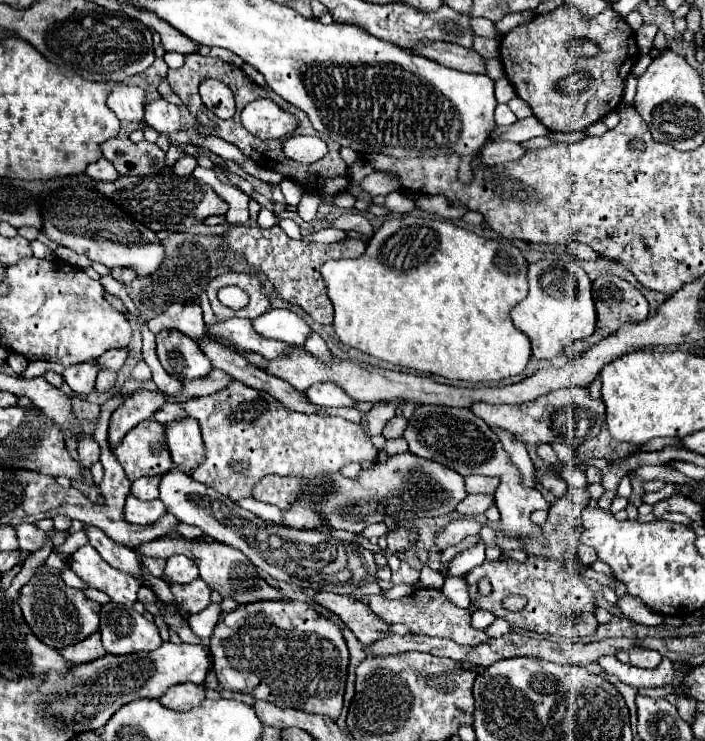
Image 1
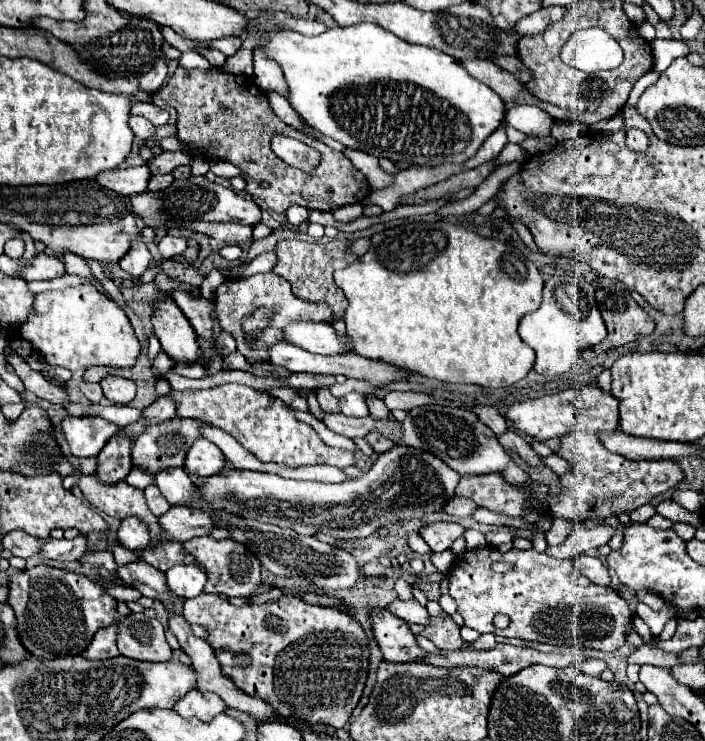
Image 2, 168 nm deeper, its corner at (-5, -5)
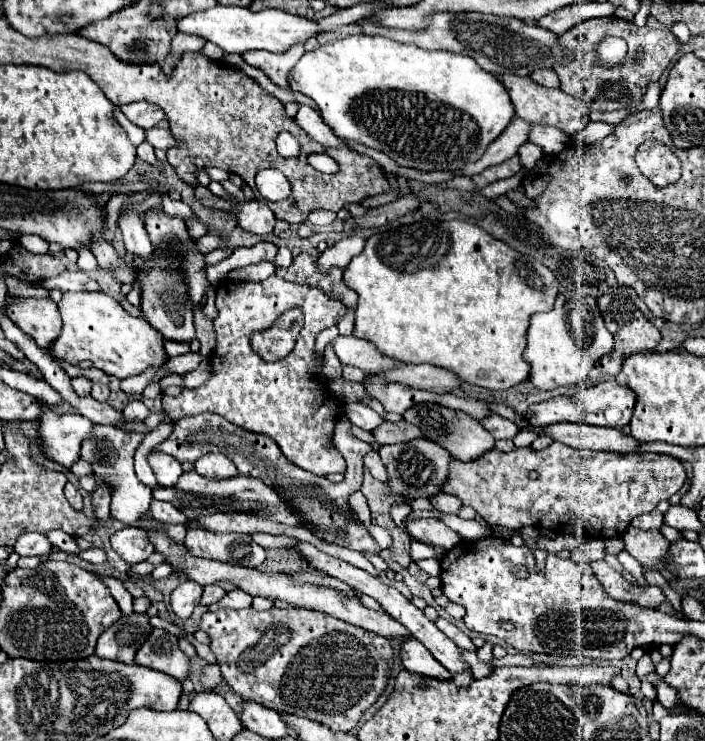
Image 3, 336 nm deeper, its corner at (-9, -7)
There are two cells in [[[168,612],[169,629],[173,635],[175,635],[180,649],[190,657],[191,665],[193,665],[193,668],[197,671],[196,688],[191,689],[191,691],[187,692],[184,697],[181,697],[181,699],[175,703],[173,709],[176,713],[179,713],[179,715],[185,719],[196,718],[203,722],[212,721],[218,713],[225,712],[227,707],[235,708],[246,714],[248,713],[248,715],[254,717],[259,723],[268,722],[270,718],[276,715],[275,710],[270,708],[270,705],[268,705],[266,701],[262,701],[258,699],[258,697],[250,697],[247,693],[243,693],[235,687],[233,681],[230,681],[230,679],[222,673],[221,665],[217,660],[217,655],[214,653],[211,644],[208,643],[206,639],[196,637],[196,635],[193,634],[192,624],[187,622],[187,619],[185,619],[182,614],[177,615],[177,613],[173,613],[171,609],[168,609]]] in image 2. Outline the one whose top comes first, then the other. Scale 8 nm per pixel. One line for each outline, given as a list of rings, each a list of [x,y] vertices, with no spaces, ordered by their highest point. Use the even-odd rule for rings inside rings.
[[[168,609],[168,612],[169,629],[172,631],[173,635],[175,635],[180,645],[180,649],[190,657],[191,665],[193,665],[193,668],[197,671],[196,688],[199,689],[199,691],[217,694],[217,696],[225,702],[226,708],[235,708],[238,711],[243,711],[246,714],[248,713],[248,715],[254,717],[259,723],[268,722],[270,718],[273,718],[276,715],[275,710],[270,708],[270,705],[268,705],[266,701],[262,701],[261,699],[258,699],[258,697],[250,697],[247,693],[243,693],[235,687],[233,681],[230,681],[230,679],[222,673],[221,665],[217,660],[217,655],[214,653],[211,644],[208,643],[206,639],[196,637],[196,635],[193,634],[192,624],[187,622],[187,619],[185,619],[182,614],[177,615],[177,613],[173,613],[171,609]]]
[[[193,688],[175,703],[173,709],[185,719],[196,718],[203,722],[209,722],[218,713],[225,712],[226,706],[217,694]]]

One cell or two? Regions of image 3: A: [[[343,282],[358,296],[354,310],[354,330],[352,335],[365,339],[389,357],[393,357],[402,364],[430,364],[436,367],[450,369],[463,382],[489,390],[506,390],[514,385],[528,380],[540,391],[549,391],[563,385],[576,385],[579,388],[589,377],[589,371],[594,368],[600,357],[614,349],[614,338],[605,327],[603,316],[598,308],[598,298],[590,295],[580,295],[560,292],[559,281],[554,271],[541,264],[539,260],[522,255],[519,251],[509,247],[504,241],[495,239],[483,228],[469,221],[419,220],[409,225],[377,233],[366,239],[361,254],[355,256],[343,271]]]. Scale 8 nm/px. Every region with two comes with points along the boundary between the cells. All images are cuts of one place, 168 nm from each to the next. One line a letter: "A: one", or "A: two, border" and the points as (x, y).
A: two, border (560, 292), (550, 310), (536, 312), (529, 319), (522, 353), (530, 367), (528, 379)

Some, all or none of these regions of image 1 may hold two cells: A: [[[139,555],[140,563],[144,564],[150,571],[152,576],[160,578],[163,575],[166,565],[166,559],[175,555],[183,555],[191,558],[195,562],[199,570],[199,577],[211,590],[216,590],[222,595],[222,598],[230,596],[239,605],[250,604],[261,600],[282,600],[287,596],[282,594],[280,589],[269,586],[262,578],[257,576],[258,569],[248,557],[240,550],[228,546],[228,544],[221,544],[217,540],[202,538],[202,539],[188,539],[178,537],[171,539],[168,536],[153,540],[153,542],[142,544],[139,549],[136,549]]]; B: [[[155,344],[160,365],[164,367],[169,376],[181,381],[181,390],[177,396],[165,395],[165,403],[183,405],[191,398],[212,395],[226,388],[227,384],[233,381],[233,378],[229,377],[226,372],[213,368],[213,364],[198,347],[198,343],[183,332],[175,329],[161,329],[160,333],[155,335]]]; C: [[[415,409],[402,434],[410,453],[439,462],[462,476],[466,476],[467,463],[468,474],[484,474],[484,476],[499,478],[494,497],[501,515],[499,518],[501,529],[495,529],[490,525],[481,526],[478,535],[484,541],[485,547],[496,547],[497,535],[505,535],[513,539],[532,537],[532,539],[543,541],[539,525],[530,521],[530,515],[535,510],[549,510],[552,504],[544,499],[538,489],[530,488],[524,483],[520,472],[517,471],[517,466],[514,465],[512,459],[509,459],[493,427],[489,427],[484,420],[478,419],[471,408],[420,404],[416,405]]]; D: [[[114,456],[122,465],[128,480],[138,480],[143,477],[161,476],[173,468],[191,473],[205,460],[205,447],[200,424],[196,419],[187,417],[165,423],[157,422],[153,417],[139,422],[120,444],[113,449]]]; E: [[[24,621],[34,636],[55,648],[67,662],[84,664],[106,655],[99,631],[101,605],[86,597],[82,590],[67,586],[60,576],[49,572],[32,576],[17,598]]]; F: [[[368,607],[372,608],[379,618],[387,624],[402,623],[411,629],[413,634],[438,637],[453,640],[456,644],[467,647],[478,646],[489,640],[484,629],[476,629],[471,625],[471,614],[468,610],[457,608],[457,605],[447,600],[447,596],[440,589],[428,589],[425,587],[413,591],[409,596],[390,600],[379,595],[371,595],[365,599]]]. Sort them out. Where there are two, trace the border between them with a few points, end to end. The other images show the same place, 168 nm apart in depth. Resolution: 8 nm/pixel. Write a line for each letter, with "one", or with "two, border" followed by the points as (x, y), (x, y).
A: two, border (139, 555), (161, 557), (165, 560)
B: two, border (212, 366), (211, 370), (201, 377), (181, 381)
C: one
D: two, border (165, 425), (164, 440), (174, 467)
E: two, border (98, 631), (96, 630), (84, 639), (68, 645), (61, 652)
F: one

